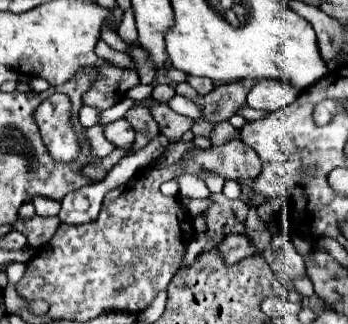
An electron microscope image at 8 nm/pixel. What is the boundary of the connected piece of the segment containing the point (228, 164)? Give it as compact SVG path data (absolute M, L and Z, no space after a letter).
M231 141L209 151L201 151L187 161L187 173L199 175L199 169L205 167L223 175L225 179L251 179L261 173L261 159L251 147L245 147L241 141Z

